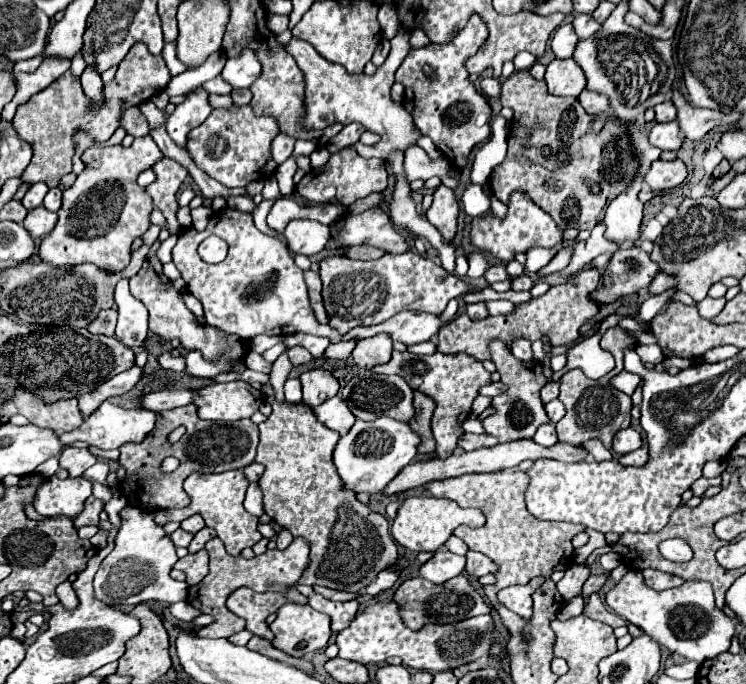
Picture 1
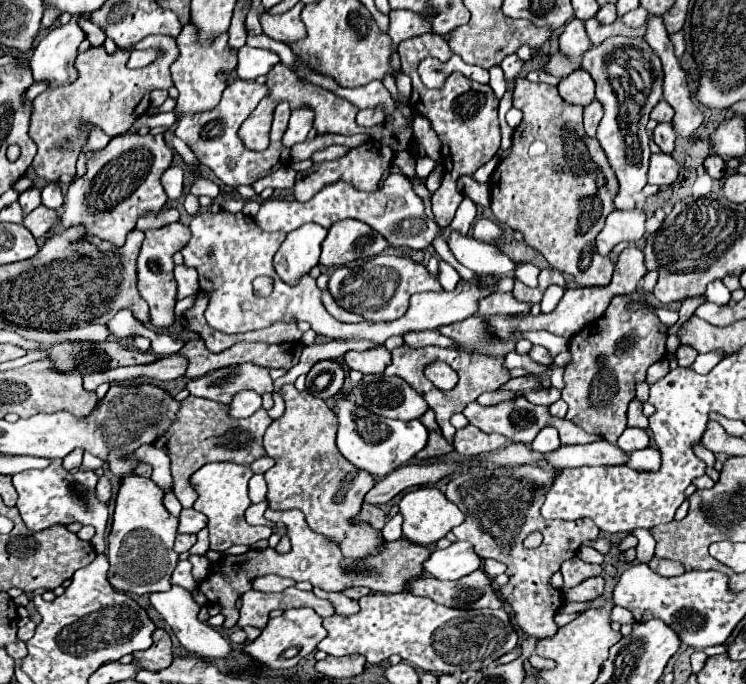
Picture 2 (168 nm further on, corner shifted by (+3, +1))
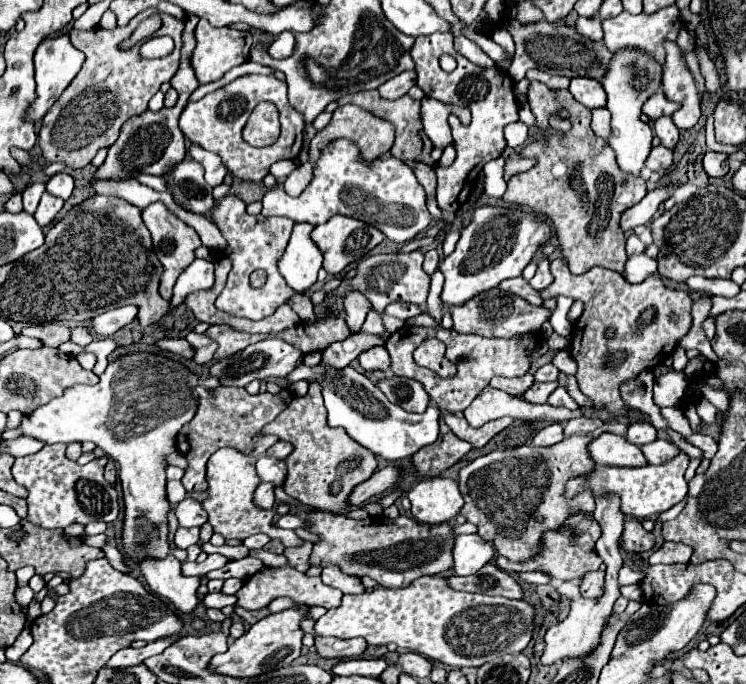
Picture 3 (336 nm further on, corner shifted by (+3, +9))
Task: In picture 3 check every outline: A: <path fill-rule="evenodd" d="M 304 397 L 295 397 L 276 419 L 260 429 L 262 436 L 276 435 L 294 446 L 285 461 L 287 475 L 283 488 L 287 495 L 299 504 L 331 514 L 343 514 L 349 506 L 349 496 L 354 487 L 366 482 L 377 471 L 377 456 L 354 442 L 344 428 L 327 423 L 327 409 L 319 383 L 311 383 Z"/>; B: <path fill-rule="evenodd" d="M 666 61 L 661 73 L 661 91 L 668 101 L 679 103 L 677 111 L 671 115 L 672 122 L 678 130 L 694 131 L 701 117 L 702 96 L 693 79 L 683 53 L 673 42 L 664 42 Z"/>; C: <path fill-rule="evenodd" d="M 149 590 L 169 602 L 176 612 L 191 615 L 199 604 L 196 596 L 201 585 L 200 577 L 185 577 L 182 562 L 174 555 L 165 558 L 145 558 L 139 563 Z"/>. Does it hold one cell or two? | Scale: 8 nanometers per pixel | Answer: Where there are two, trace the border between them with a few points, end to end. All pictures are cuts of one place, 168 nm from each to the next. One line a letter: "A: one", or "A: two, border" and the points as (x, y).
A: one
B: one
C: one

